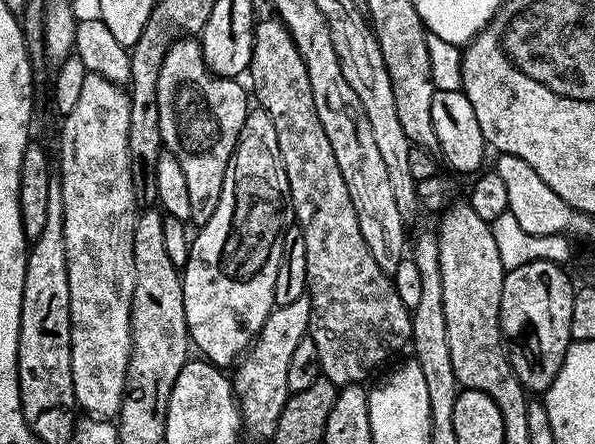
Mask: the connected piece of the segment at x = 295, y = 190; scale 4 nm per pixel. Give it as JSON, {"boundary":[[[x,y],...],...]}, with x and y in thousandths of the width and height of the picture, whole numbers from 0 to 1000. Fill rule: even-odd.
{"boundary":[[[455,41],[457,45],[435,43],[427,59],[427,101],[424,104],[424,140],[417,155],[420,171],[418,196],[424,200],[424,216],[430,227],[432,241],[442,243],[457,266],[457,284],[464,284],[464,320],[471,329],[471,365],[477,374],[477,392],[484,392],[484,428],[487,430],[487,453],[494,466],[494,491],[499,511],[508,516],[511,527],[511,572],[514,574],[514,653],[521,678],[521,745],[519,755],[524,770],[531,770],[531,788],[538,795],[538,824],[541,827],[541,847],[570,869],[585,865],[608,865],[613,847],[620,838],[629,838],[661,793],[669,793],[676,782],[691,773],[689,761],[689,716],[691,696],[672,680],[672,671],[662,651],[662,633],[652,615],[634,595],[632,581],[625,577],[625,565],[618,559],[618,547],[612,541],[607,525],[605,500],[600,491],[598,473],[593,468],[592,446],[587,444],[585,423],[578,414],[576,394],[571,392],[570,367],[565,365],[563,349],[558,342],[556,322],[545,302],[543,277],[538,275],[536,259],[531,257],[531,236],[524,221],[524,196],[518,176],[511,131],[506,128],[504,113],[499,110],[497,95],[492,92],[491,77],[482,68],[474,43]]]}

